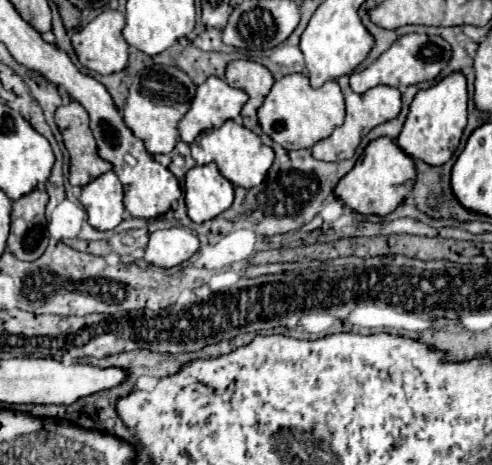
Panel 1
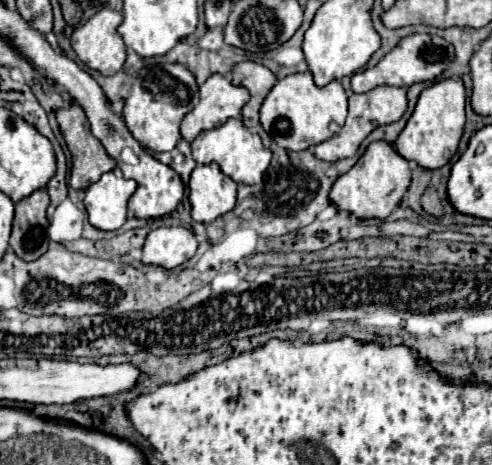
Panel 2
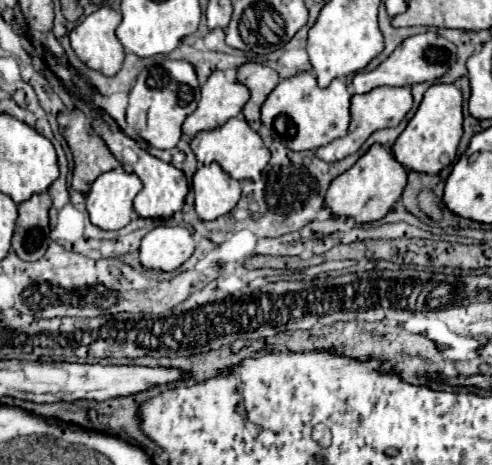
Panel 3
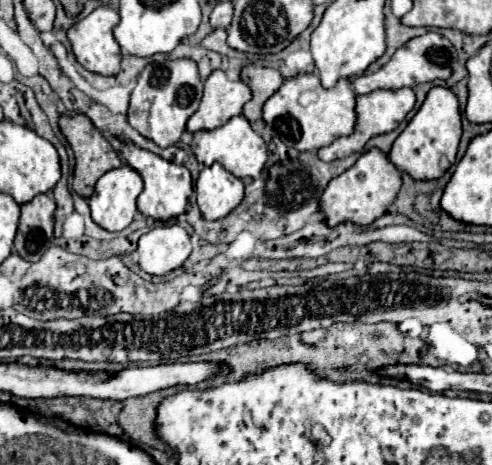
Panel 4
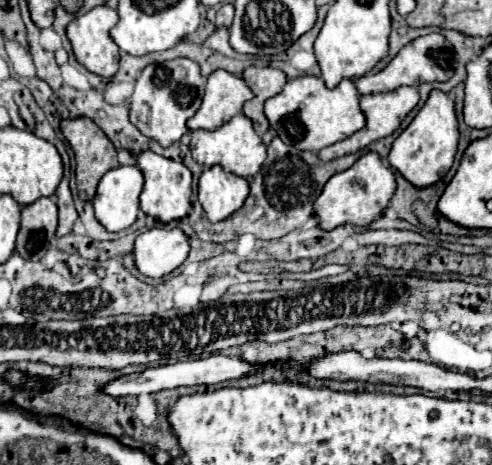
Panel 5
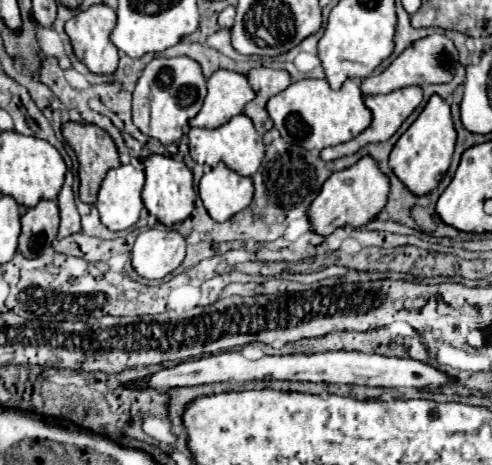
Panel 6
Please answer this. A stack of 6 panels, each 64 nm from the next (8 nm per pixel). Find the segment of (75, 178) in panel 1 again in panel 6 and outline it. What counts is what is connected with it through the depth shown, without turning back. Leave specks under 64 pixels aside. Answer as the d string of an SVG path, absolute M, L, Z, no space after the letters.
M64 122L62 124L62 136L64 140L72 146L72 150L78 156L78 178L80 178L80 200L86 204L94 204L96 196L98 196L98 188L106 176L106 172L110 168L118 168L120 160L118 160L118 150L112 142L112 138L102 130L96 128L94 124L82 124L82 122Z

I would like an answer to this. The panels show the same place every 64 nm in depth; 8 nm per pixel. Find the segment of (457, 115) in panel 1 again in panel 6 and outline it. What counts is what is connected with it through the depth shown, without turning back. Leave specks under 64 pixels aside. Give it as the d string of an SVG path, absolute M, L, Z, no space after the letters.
M434 94L420 112L420 116L414 120L414 124L394 144L390 154L390 168L410 188L412 194L416 196L430 194L448 172L454 146L456 146L456 130L450 116L450 104L438 94Z

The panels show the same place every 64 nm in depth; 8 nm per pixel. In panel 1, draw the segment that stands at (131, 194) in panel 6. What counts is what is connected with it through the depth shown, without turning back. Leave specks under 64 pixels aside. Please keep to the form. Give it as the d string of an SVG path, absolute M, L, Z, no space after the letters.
M110 170L82 188L80 202L88 212L88 224L96 230L112 230L122 222L124 188Z

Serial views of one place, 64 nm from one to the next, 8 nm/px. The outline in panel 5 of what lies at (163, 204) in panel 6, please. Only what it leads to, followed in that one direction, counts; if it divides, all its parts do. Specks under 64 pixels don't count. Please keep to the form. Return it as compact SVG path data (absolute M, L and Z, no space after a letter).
M150 150L140 152L140 154L132 154L134 164L142 170L144 174L144 190L140 194L140 208L146 216L152 216L158 222L172 222L172 220L180 220L188 214L190 210L190 198L192 198L192 172L182 164L182 162L174 162L170 158L158 156Z

